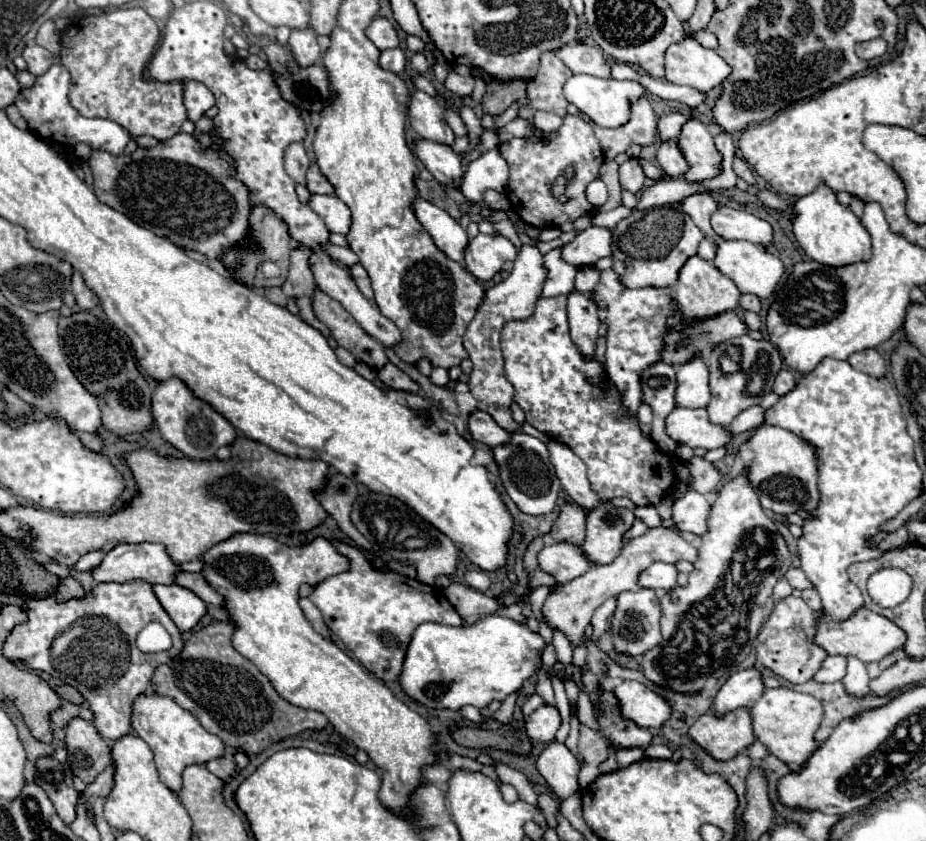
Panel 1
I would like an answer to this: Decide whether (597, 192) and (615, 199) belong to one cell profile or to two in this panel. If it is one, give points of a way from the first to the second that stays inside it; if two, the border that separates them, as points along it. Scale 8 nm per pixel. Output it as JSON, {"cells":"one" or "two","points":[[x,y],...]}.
{"cells":"two","points":[[593,207],[599,207],[603,204],[606,204],[609,198],[607,185],[600,178]]}

